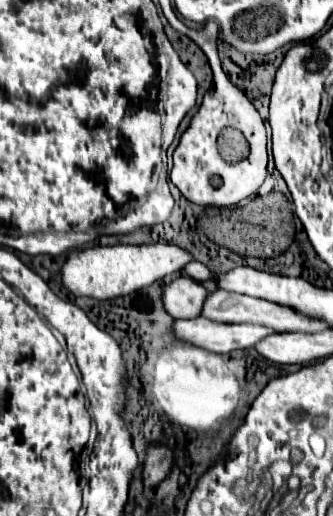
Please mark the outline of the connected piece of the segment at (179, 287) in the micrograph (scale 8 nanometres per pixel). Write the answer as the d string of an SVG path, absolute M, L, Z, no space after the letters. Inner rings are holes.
M176 276L164 286L164 306L174 318L196 318L202 312L208 290L190 276Z

